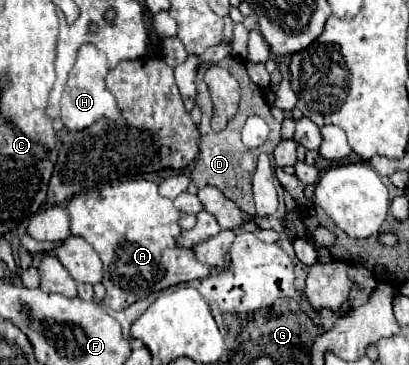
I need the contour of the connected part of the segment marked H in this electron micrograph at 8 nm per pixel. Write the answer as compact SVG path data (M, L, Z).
M83 45L79 49L77 63L73 71L69 73L69 81L65 85L63 97L61 97L61 121L69 131L83 131L97 123L99 119L111 119L117 121L121 117L121 107L117 105L115 97L107 91L103 75L107 75L107 57L93 45Z

